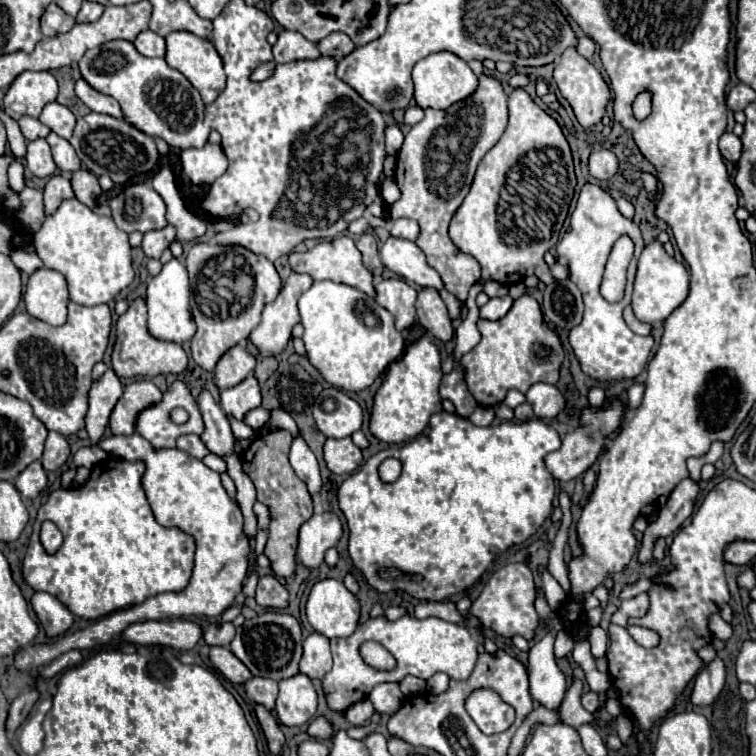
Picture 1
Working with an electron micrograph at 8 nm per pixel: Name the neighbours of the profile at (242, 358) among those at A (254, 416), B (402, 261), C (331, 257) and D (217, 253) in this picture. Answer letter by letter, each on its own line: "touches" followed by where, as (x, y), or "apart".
A: apart
B: apart
C: apart
D: touches (225, 352)

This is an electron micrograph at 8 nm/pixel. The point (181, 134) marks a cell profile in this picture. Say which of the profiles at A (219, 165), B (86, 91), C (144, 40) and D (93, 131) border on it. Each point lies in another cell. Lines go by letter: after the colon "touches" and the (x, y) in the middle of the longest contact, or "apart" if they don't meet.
A: touches (193, 147)
B: touches (104, 94)
C: touches (144, 55)
D: touches (138, 129)

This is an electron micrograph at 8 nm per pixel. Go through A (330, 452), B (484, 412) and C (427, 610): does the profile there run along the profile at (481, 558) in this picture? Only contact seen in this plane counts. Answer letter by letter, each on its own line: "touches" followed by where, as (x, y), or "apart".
A: touches (355, 470)
B: touches (479, 425)
C: touches (433, 600)

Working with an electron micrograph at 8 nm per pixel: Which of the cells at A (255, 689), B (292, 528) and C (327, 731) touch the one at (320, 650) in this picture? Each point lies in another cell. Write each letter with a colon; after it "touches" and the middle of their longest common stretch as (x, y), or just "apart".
A: apart
B: apart
C: apart

